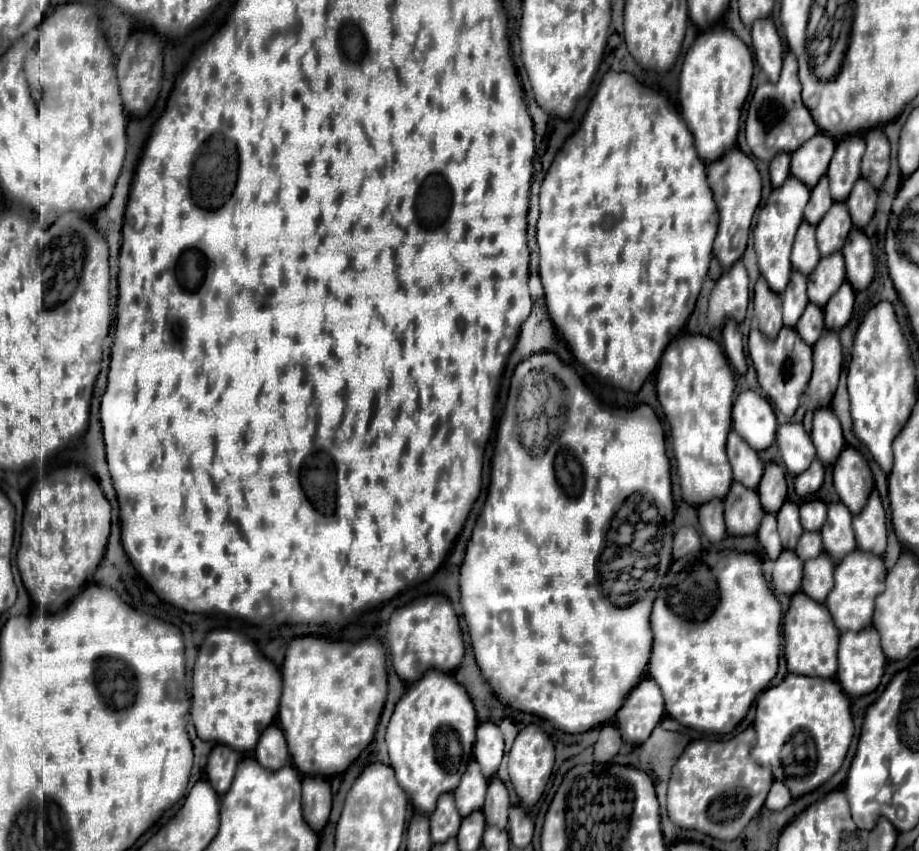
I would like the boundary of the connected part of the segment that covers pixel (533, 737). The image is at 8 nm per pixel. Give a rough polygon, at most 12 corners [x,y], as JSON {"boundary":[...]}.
{"boundary":[[537,725],[509,751],[509,777],[523,807],[541,799],[555,749]]}

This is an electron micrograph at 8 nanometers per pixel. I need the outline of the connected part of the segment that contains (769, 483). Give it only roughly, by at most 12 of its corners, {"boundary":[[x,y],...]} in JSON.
{"boundary":[[765,465],[757,493],[765,513],[777,515],[787,501],[785,473]]}

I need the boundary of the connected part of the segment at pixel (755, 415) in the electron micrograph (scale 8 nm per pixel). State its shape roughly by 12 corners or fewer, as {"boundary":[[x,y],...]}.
{"boundary":[[755,391],[739,393],[733,429],[751,449],[775,441],[775,411]]}

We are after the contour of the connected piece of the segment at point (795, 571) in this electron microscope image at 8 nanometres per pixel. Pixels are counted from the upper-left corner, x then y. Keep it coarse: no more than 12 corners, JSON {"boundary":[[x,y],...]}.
{"boundary":[[785,549],[773,565],[773,589],[793,597],[803,561]]}

